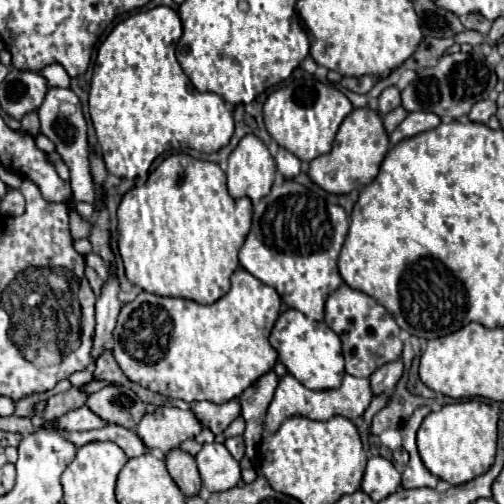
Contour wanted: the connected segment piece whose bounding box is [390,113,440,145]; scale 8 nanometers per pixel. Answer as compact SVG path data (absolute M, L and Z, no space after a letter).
M408 113L408 117L390 135L390 143L396 145L408 137L414 137L422 131L430 131L438 125L440 125L440 119L434 113Z

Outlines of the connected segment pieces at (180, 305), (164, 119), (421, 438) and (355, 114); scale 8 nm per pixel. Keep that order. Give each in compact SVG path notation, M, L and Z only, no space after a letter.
M240 267L232 273L230 291L212 305L200 305L188 299L158 297L142 291L132 303L126 303L118 315L112 353L128 379L150 391L188 403L204 399L212 403L228 403L274 369L278 353L268 343L268 321L276 321L278 313L280 295Z
M168 6L154 7L154 9L148 9L148 11L140 11L140 13L134 13L130 15L128 19L124 19L122 23L118 23L110 35L106 37L106 41L100 45L98 49L98 57L96 57L96 63L94 63L94 77L92 77L92 87L89 89L89 113L92 117L92 123L94 123L94 129L96 129L96 137L98 137L98 145L100 145L100 157L102 161L106 163L106 169L108 173L116 175L116 177L122 177L122 179L140 179L140 183L148 177L148 169L152 165L152 161L166 153L166 151L186 151L186 149L196 149L196 151L202 151L202 153L216 153L218 149L226 147L230 143L235 129L235 122L233 119L232 111L226 107L224 99L216 93L198 93L190 79L186 77L186 73L182 71L180 63L176 61L176 43L182 36L182 22L180 15L174 9L170 9Z
M480 399L444 405L440 411L430 413L418 429L418 451L426 469L450 485L472 481L486 473L496 457L498 441L498 413Z
M354 109L340 125L332 151L310 161L308 177L328 193L350 193L358 185L368 185L376 179L380 161L388 151L388 135L382 127L380 113L372 109Z

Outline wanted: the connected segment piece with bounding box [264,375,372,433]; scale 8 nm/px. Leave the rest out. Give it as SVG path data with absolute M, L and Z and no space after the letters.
M286 375L286 377L280 379L280 383L276 387L274 399L272 399L272 403L268 407L268 413L266 413L266 419L264 419L264 425L266 425L268 433L276 433L280 429L282 421L286 421L292 415L308 417L308 419L314 419L314 421L328 421L332 417L342 415L342 417L348 417L348 419L354 421L354 419L362 417L362 413L368 409L370 401L372 401L372 391L370 391L370 381L368 379L344 375L342 387L332 389L332 391L312 391L312 389L306 389L292 375Z

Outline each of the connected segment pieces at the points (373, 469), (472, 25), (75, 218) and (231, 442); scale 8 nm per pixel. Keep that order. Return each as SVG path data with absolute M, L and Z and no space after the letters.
M372 457L366 465L360 491L364 491L374 503L386 499L400 487L400 473L384 457Z
M472 13L472 15L468 15L468 17L462 17L460 21L462 21L462 25L464 25L466 29L474 29L474 31L480 31L480 33L488 33L490 27L492 27L492 23L490 23L488 19L480 17L478 13Z
M76 210L69 212L69 227L74 239L88 237L88 235L90 235L90 229L92 229L90 223L88 223L86 219L82 219Z
M230 437L230 439L226 439L224 445L236 461L240 461L244 457L244 439L242 437Z

